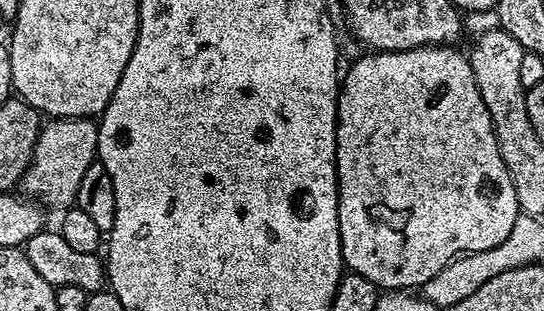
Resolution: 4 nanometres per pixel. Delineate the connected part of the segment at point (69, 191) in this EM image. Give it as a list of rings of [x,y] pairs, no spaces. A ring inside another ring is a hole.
[[[58,118],[47,124],[40,130],[37,143],[32,146],[31,162],[24,170],[21,187],[30,198],[46,201],[59,209],[74,202],[82,176],[96,160],[99,128],[90,118]]]

